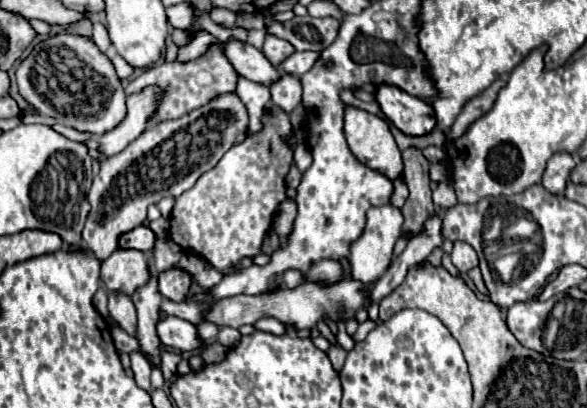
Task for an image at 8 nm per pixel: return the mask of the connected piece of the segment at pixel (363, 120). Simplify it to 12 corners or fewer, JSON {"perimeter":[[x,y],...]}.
{"perimeter":[[345,107],[345,139],[367,167],[395,179],[401,151],[379,115]]}

